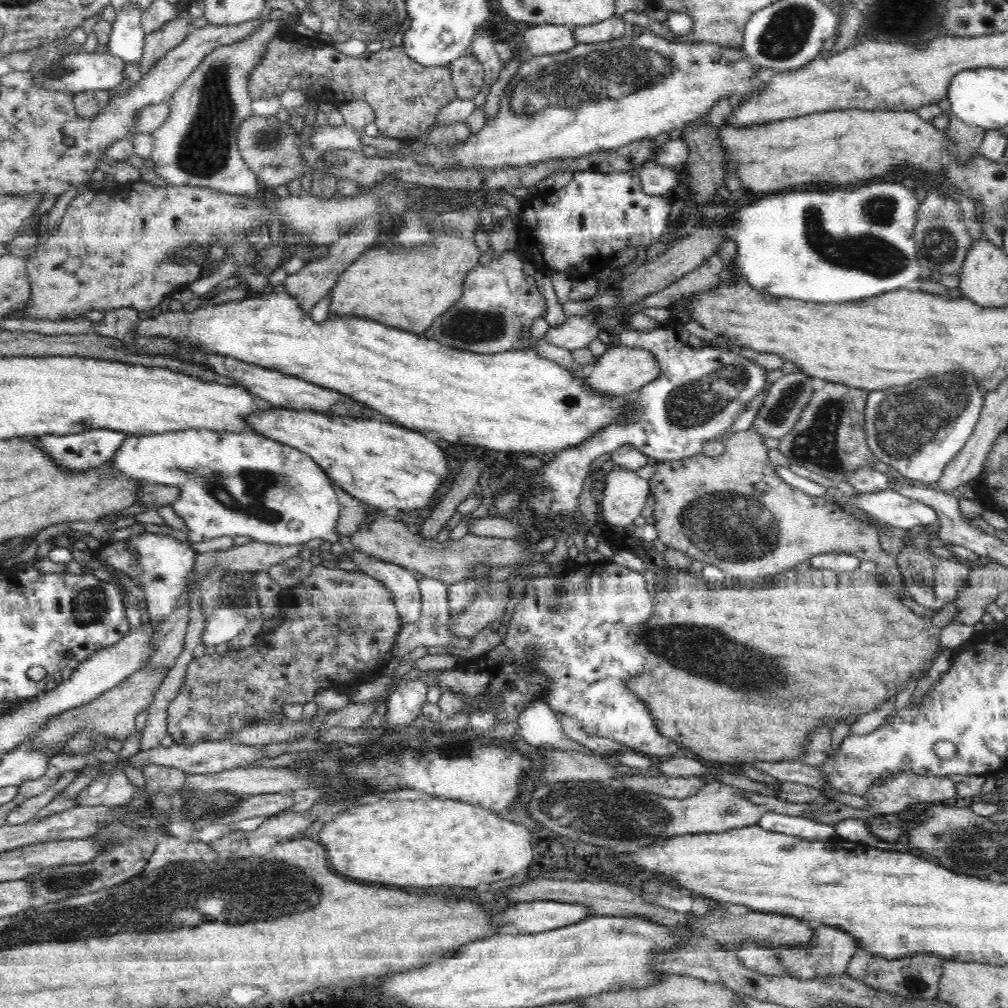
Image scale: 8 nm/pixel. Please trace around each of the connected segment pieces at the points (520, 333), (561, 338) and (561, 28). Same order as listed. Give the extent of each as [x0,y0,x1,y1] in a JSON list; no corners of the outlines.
[[434,248,546,354],[546,313,607,352],[520,25,578,57]]

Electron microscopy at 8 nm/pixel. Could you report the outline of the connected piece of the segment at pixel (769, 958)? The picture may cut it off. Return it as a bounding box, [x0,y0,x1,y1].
[737,940,788,977]

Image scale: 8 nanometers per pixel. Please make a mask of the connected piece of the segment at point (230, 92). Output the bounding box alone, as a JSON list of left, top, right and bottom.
[152,28,280,196]

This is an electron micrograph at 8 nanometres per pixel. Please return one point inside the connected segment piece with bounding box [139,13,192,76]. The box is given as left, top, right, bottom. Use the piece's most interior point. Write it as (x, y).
(157, 44)

